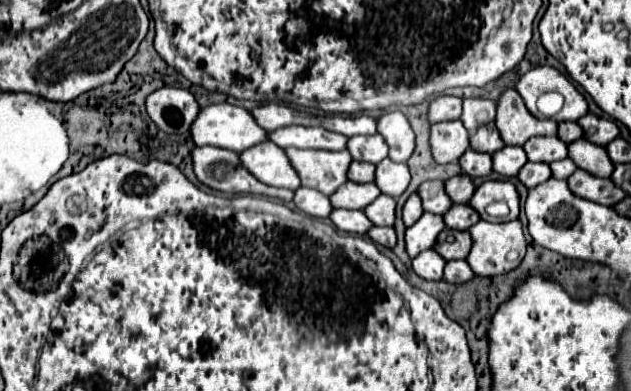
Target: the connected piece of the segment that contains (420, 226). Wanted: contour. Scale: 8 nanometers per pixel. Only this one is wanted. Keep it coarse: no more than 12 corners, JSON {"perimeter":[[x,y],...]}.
{"perimeter":[[424,212],[406,230],[406,252],[414,258],[432,248],[442,216]]}

